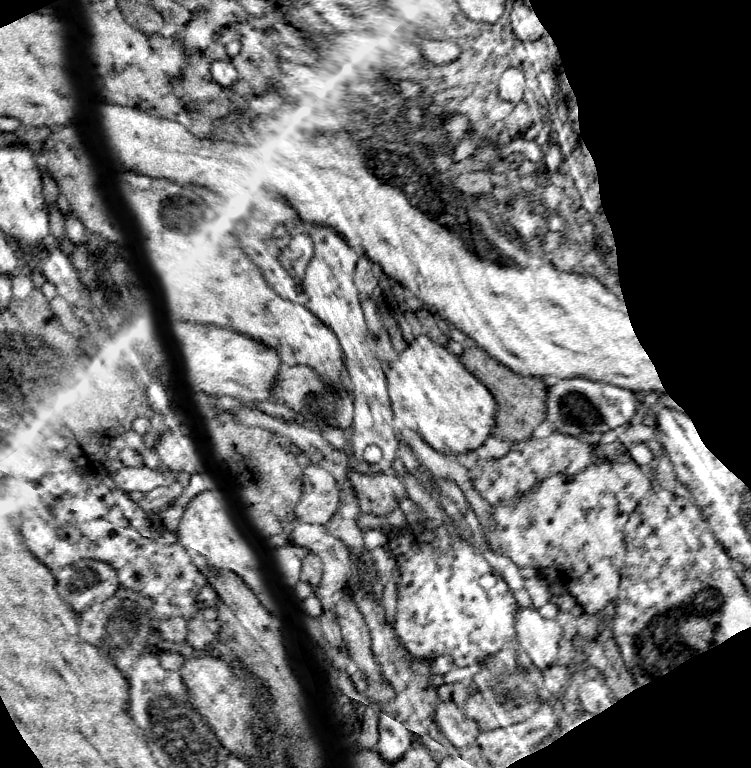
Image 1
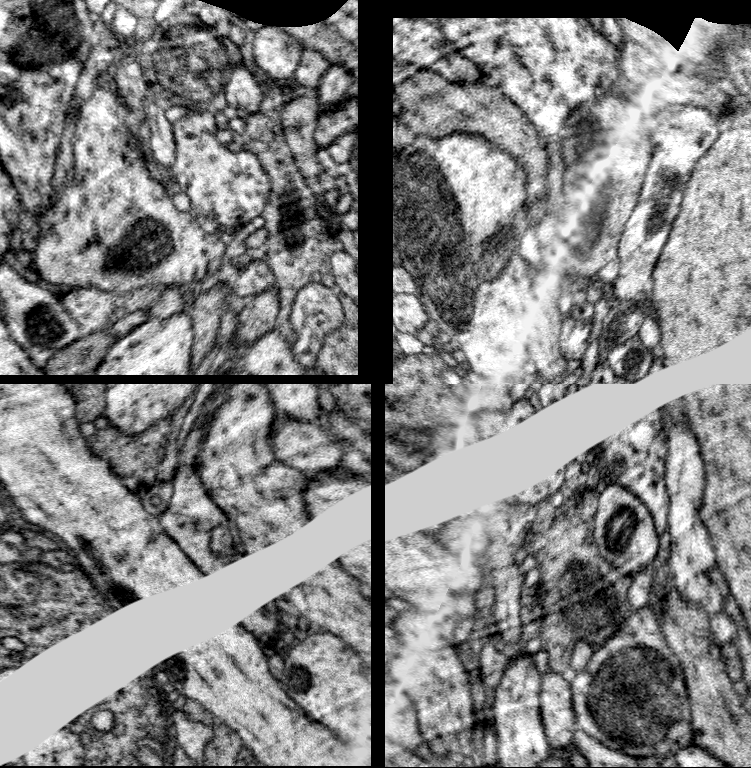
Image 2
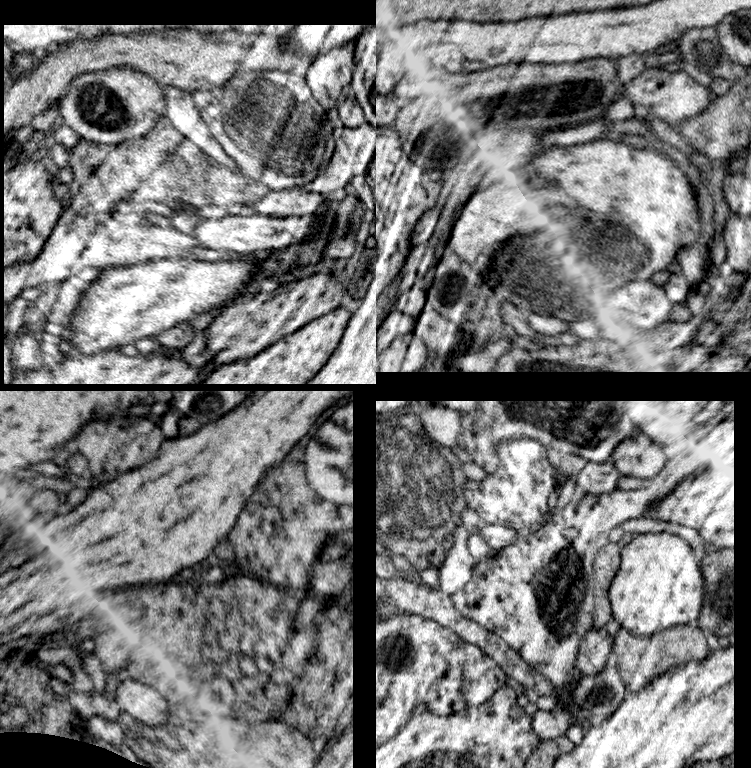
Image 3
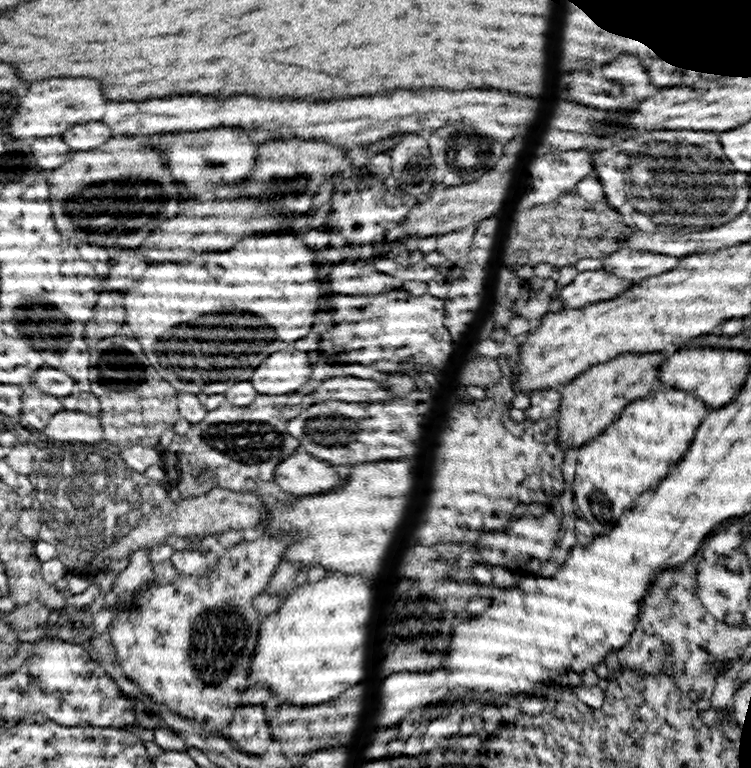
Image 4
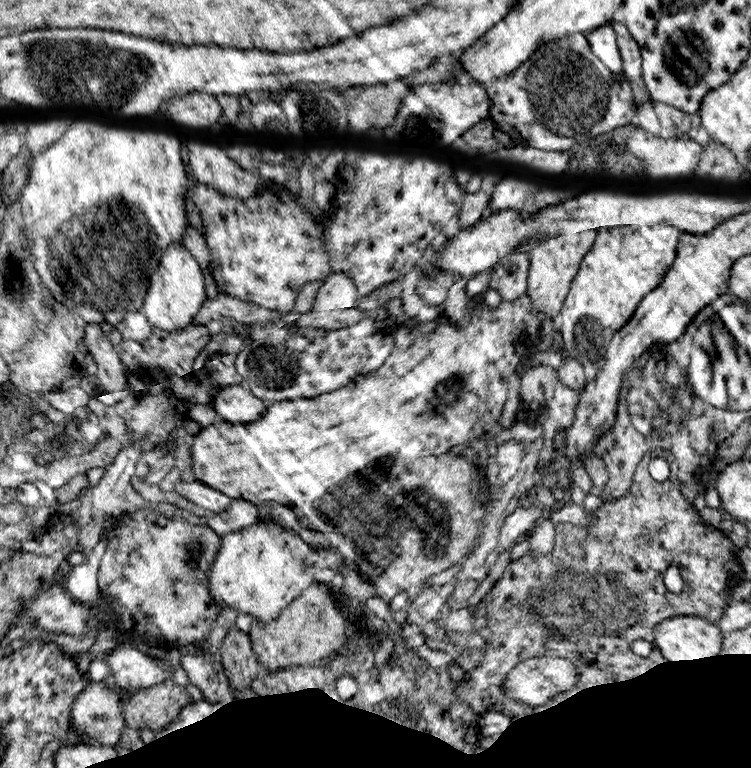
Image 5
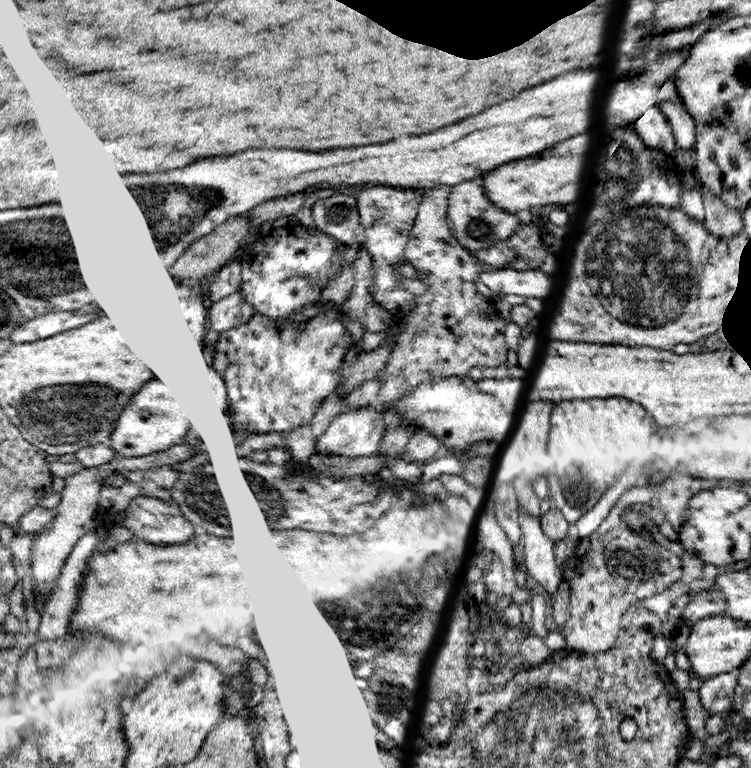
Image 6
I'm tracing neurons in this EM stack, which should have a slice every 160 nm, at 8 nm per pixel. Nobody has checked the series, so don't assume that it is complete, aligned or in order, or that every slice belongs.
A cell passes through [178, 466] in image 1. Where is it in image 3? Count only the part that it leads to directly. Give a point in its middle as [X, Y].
[739, 195]

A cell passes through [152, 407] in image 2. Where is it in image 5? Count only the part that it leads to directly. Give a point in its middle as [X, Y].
[260, 571]

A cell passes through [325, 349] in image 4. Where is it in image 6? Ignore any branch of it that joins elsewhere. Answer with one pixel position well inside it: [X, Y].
[274, 375]

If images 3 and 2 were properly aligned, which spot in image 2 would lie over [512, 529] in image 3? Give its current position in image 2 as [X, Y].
[179, 179]

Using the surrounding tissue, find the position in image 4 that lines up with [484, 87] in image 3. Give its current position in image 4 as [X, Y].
[196, 155]

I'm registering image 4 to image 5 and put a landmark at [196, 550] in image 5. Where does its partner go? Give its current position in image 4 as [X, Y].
[216, 642]

